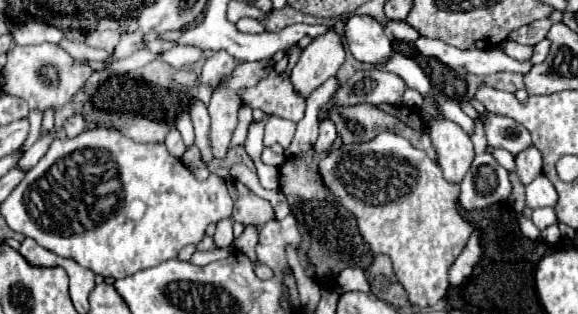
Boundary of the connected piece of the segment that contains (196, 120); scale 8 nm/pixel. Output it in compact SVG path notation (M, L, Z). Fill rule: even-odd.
M191 98L189 100L189 114L191 114L193 126L195 126L195 144L199 146L203 160L209 162L213 158L213 154L211 154L209 138L207 138L207 134L209 134L209 114L207 114L207 108L205 108L205 104L199 98Z

